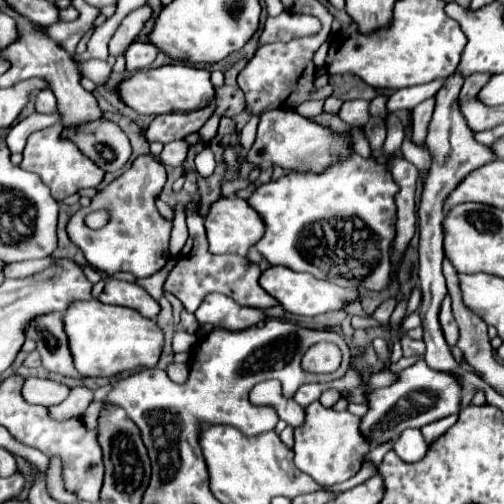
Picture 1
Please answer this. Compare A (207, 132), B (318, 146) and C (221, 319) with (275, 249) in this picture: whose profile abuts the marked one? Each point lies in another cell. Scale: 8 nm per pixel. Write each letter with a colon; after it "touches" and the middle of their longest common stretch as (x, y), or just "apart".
A: apart
B: touches (323, 168)
C: apart

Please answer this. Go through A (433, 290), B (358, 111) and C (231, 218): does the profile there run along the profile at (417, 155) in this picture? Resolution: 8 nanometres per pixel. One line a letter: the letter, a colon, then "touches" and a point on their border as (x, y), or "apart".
A: touches (430, 163)
B: apart
C: apart

